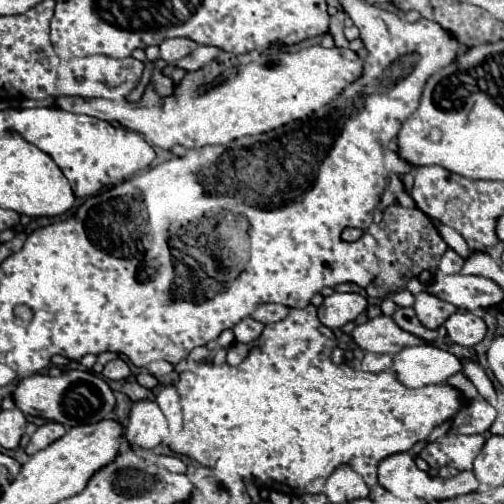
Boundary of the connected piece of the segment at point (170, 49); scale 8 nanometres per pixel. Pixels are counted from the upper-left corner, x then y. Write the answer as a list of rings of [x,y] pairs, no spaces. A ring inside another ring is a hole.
[[[177,37],[177,39],[167,39],[167,41],[163,41],[163,43],[159,45],[159,49],[161,49],[161,59],[163,59],[163,61],[175,63],[175,61],[187,57],[191,51],[195,51],[195,49],[197,49],[197,43],[191,41],[191,39],[181,39],[181,37]]]

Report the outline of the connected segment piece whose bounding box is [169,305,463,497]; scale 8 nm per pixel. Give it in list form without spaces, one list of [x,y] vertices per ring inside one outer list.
[[[307,305],[303,309],[291,309],[279,323],[265,325],[241,365],[203,363],[191,371],[183,371],[177,392],[183,406],[184,427],[181,437],[169,443],[169,449],[205,467],[215,467],[217,459],[225,455],[247,467],[267,489],[289,497],[321,493],[327,477],[343,463],[353,467],[373,487],[377,483],[377,463],[383,457],[409,451],[417,441],[425,441],[433,427],[463,407],[461,393],[445,383],[407,389],[391,371],[375,375],[355,371],[347,365],[335,365],[331,361],[335,343],[333,331],[317,319],[317,307]]]

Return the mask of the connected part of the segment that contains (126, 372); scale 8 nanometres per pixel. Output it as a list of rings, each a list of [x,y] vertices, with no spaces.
[[[113,359],[103,367],[103,377],[108,380],[123,380],[131,375],[129,365],[123,359]]]

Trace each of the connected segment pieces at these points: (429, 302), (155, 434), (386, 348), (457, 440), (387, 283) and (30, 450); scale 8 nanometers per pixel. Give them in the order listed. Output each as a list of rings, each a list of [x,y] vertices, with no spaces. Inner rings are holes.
[[[421,291],[415,297],[413,309],[415,309],[419,321],[423,323],[423,327],[427,327],[427,329],[439,329],[453,313],[457,313],[455,305],[441,301],[441,299],[429,295],[427,291]]]
[[[143,399],[131,407],[129,425],[125,431],[131,447],[153,449],[155,445],[167,439],[167,433],[169,433],[167,419],[155,401]]]
[[[379,315],[375,319],[369,319],[367,323],[361,323],[355,327],[351,333],[353,341],[369,353],[387,353],[395,355],[399,349],[409,347],[409,345],[421,345],[425,343],[423,339],[403,331],[391,317]]]
[[[447,433],[437,441],[427,443],[425,449],[419,453],[419,457],[427,461],[431,469],[449,465],[455,467],[457,471],[469,471],[473,469],[473,459],[479,455],[483,443],[485,443],[483,435]]]
[[[395,203],[383,211],[383,221],[379,227],[381,227],[377,233],[379,275],[365,289],[369,297],[387,297],[393,291],[403,289],[407,279],[419,275],[421,271],[437,269],[439,257],[447,251],[447,243],[443,241],[441,233],[433,225],[433,221],[419,209],[405,209],[399,203]]]
[[[45,423],[45,425],[39,427],[39,429],[35,431],[35,435],[31,437],[29,445],[25,447],[25,453],[27,453],[27,455],[33,455],[33,453],[45,449],[47,445],[51,445],[53,441],[61,439],[63,435],[65,435],[65,427],[63,427],[63,425],[59,425],[59,423]]]

